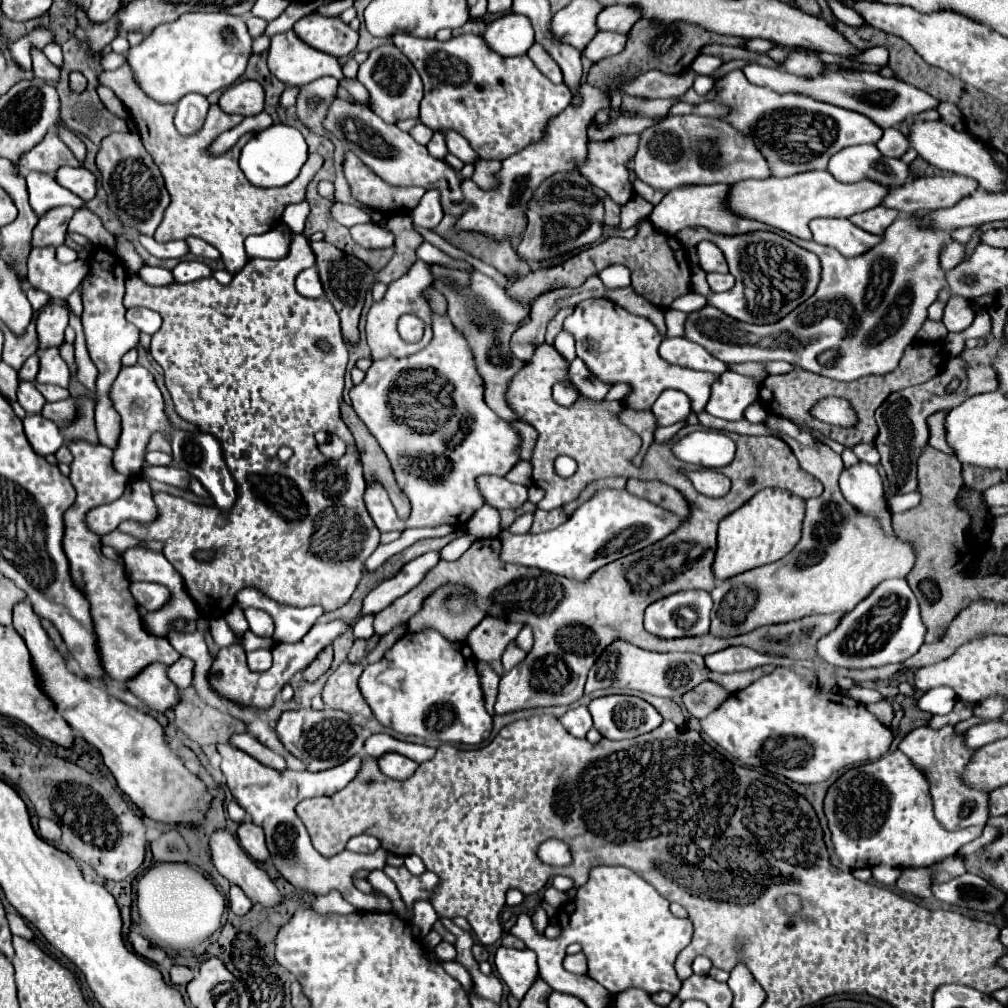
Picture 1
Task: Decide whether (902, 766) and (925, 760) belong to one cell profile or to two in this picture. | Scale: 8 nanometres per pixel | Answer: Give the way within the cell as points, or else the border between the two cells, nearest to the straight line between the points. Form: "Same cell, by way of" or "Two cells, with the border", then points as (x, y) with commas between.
Two cells, with the border (899, 749), (929, 779), (935, 818), (950, 831), (969, 827)

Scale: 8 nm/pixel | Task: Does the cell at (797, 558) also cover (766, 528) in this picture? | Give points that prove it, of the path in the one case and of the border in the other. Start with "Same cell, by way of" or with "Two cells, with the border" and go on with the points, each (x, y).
Two cells, with the border (737, 576), (737, 574), (747, 572), (747, 570), (776, 562), (789, 554), (801, 539), (805, 514)

